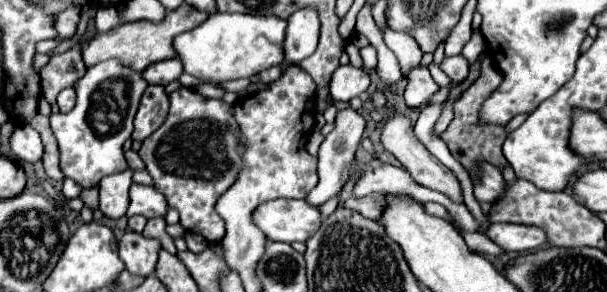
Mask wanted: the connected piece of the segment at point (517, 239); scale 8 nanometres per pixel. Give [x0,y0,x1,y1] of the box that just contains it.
[485,224,547,252]

